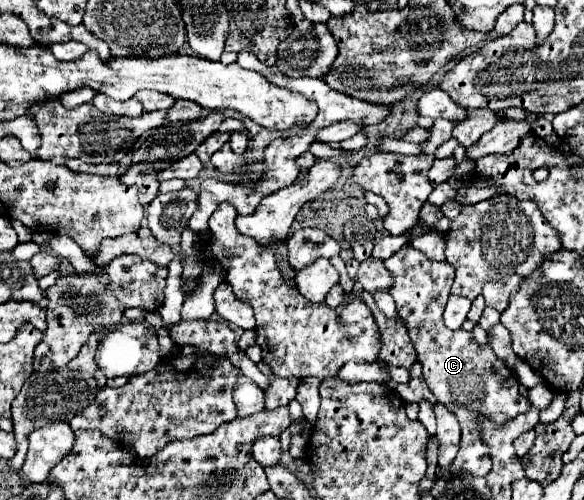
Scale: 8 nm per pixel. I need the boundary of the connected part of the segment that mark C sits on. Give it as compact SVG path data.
M403 246L383 264L393 276L389 292L417 350L417 358L423 366L423 378L437 402L443 402L443 406L459 418L461 448L451 468L467 470L473 476L487 476L491 470L491 456L489 446L481 438L477 418L483 414L497 426L503 426L503 422L509 422L517 414L529 410L529 400L519 394L519 378L515 370L511 370L505 362L499 362L491 346L479 346L473 332L465 332L463 328L449 330L443 324L443 308L447 304L455 274L451 264L433 262L411 246Z

